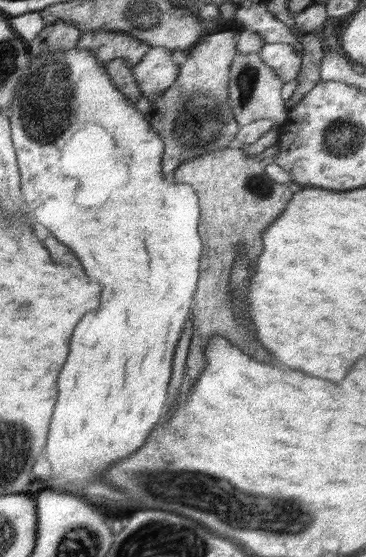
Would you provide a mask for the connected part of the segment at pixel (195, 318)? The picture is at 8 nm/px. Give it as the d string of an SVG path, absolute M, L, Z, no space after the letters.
M275 145L255 155L247 155L242 149L224 147L183 162L172 174L177 183L188 183L199 198L200 218L197 233L202 241L199 262L199 279L193 294L191 323L193 335L190 341L186 361L186 383L191 387L204 370L206 361L204 351L207 342L218 335L229 340L244 354L268 362L270 354L259 343L255 326L246 314L246 328L240 328L236 318L228 318L228 306L231 306L229 292L229 274L232 263L238 253L244 251L253 266L257 256L262 252L262 233L274 222L275 218L286 208L294 192L282 183L274 182L265 173L265 168L275 162L278 149Z

